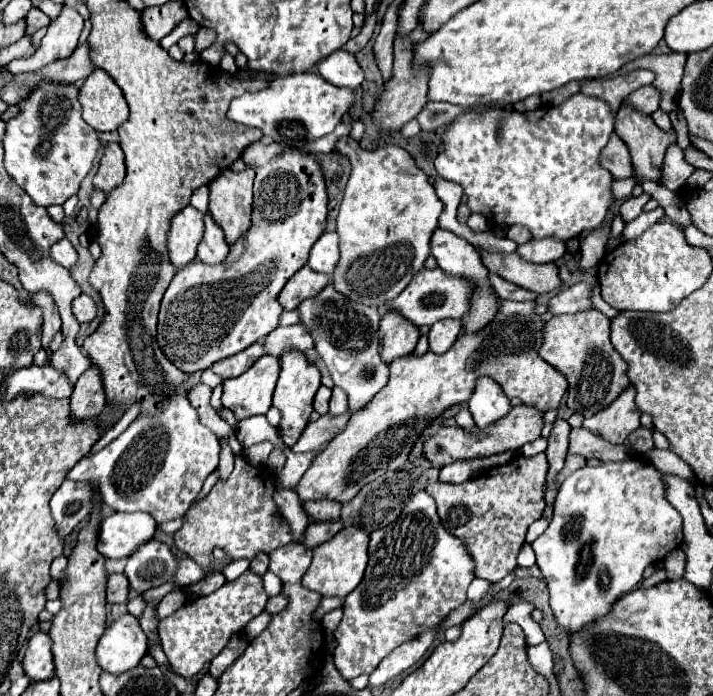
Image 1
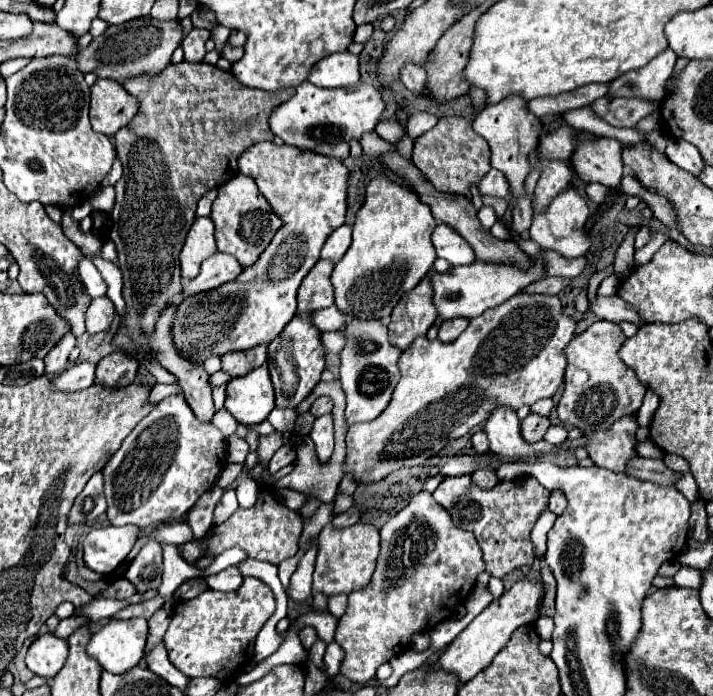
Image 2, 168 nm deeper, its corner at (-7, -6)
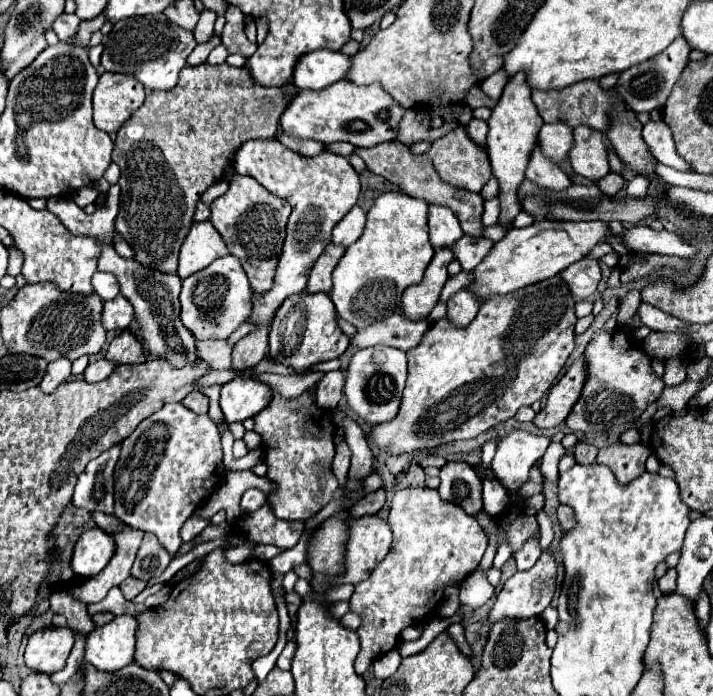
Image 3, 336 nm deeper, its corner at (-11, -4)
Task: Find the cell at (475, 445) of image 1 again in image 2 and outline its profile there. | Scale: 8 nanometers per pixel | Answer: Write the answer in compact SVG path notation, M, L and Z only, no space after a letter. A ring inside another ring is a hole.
M529 413L523 421L521 421L521 435L527 439L527 443L537 443L543 439L543 435L549 429L549 419L541 417L537 413Z

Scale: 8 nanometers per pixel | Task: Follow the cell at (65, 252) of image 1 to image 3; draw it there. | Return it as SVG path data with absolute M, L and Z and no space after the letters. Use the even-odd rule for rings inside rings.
M95 273L93 277L93 291L99 293L99 297L107 299L115 299L119 295L119 283L117 277L113 273Z

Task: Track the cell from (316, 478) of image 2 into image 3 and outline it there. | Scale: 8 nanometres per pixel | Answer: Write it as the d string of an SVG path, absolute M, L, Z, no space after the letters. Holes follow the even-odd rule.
M365 515L351 519L349 541L345 555L345 575L337 577L333 583L361 583L371 575L375 565L389 553L391 547L391 529L389 523L377 515Z

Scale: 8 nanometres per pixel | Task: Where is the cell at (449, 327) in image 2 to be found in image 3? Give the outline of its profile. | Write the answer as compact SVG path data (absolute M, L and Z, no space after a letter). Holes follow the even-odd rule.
M461 289L455 295L449 297L447 301L447 315L449 319L461 327L461 325L469 325L473 321L473 317L479 311L479 303L477 297L469 291L469 289Z

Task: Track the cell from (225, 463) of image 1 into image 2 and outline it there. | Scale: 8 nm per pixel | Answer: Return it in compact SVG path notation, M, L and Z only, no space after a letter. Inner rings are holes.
M227 489L223 493L223 497L219 499L217 507L215 507L215 517L213 517L213 523L223 523L235 509L239 507L237 503L237 495L235 495L235 489Z

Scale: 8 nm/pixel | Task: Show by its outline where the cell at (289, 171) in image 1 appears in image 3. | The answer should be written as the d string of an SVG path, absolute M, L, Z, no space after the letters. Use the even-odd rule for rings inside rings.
M257 139L257 141L245 141L235 153L237 153L235 171L239 175L251 175L273 195L287 199L293 207L293 215L289 217L287 225L283 255L279 259L275 273L275 285L265 295L253 295L255 301L251 321L255 325L269 327L283 299L293 293L301 293L305 289L309 271L313 269L317 257L323 253L325 245L331 243L333 227L347 215L351 205L357 203L361 183L351 163L345 157L335 155L331 151L323 151L315 157L303 157L295 151L285 149L275 139Z

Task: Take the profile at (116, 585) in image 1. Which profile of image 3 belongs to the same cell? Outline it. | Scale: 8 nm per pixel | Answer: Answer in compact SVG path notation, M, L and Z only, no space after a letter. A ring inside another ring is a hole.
M127 577L121 583L121 591L123 591L123 595L125 595L127 601L131 601L135 595L139 595L145 587L147 587L147 581L141 581L141 579L135 579L135 577Z

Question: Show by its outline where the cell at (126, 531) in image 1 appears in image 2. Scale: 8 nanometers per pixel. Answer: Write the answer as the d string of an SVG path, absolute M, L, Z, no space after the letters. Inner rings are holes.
M125 525L125 527L99 527L93 529L83 543L83 559L87 567L101 575L113 573L129 555L133 545L137 543L141 527Z

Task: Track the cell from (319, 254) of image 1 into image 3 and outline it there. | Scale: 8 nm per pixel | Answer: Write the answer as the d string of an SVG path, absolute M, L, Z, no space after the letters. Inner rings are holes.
M355 205L355 207L335 225L331 243L335 243L335 245L345 245L345 247L349 247L351 243L355 243L355 241L361 237L363 229L365 229L365 217L367 217L367 213L365 213L359 205Z

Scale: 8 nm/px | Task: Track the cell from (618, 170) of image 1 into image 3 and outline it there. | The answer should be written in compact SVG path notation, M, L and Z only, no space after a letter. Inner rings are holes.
M577 125L573 129L573 147L569 161L577 175L583 175L591 181L605 177L609 173L605 135L587 125Z

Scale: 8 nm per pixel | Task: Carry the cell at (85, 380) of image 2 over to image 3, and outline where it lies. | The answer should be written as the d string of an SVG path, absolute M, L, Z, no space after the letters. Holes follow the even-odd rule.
M103 357L103 359L97 359L97 361L93 361L93 363L87 365L87 369L85 369L85 373L83 373L83 379L89 381L89 383L103 381L103 379L107 379L107 377L113 373L115 367L117 367L117 365L115 365L113 361L107 361L105 357Z

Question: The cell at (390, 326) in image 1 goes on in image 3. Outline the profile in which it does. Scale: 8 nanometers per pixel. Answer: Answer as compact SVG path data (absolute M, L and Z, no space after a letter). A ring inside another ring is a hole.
M437 249L429 267L425 269L421 283L405 289L401 301L403 301L403 313L409 319L423 319L431 313L431 309L439 301L441 289L449 277L447 265L451 263L451 259L453 259L451 249Z

